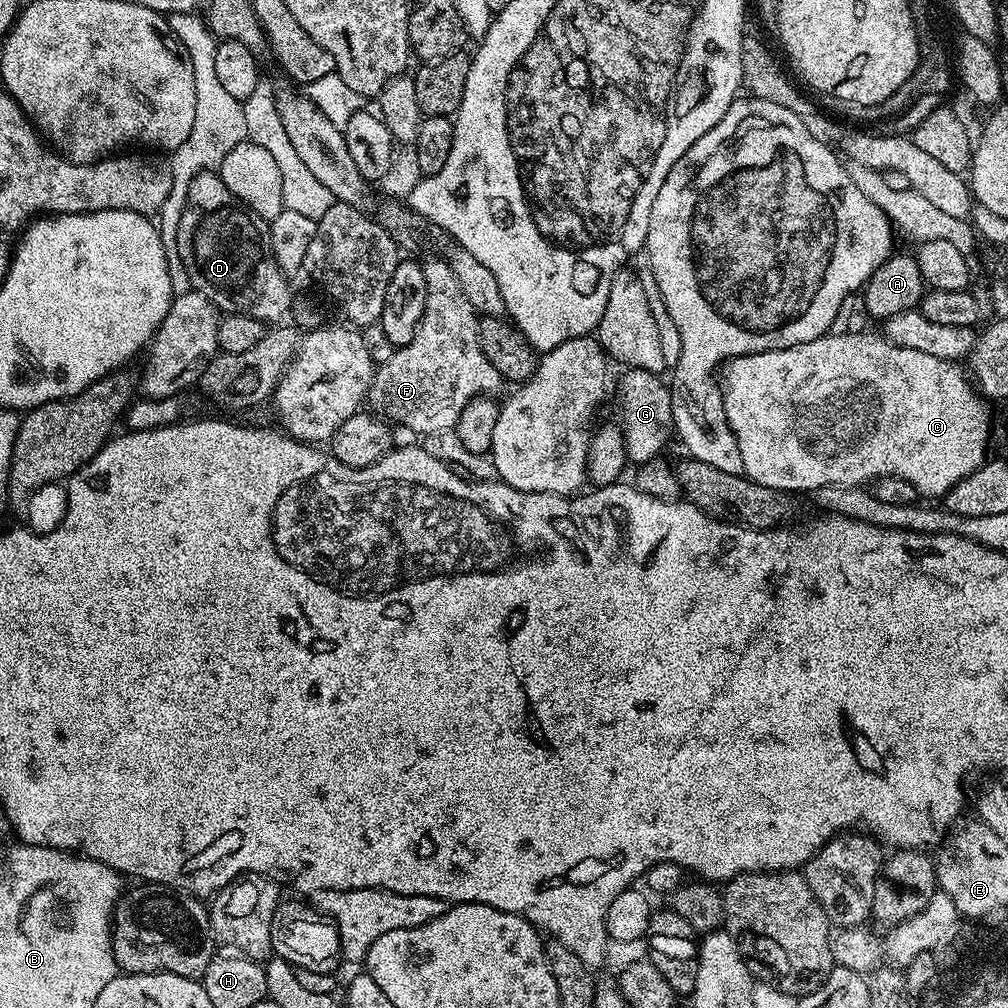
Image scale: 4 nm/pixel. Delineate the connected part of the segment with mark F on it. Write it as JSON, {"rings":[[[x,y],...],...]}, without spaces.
{"rings":[[[434,258],[422,264],[426,274],[426,310],[418,330],[410,342],[393,351],[393,356],[381,364],[379,361],[366,401],[375,415],[424,436],[451,433],[469,402],[477,396],[491,397],[502,385],[502,377],[487,361],[479,344],[478,314],[466,302],[454,270],[450,270],[447,259],[430,259]]]}

